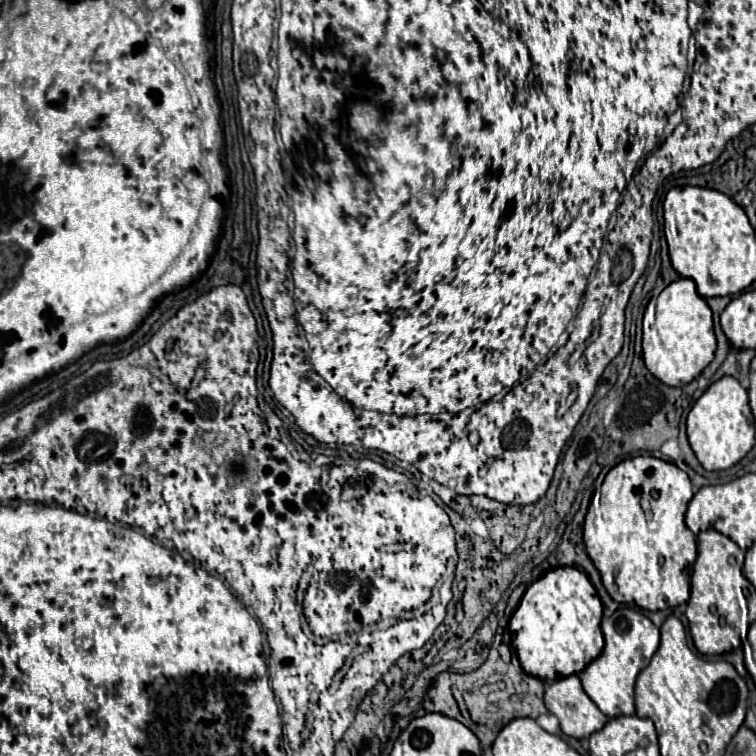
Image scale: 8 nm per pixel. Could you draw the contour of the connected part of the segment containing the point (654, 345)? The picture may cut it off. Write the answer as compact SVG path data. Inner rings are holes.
M682 277L670 283L657 299L650 300L642 320L642 357L646 369L656 379L670 387L682 387L702 373L702 369L714 359L714 351L716 337L712 327L712 311L698 295L692 279Z

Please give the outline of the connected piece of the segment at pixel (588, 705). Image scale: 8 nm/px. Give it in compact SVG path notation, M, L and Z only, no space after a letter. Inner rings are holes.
M570 675L548 685L544 705L552 715L558 717L560 729L568 737L590 737L608 723L608 717L584 693L578 675Z

